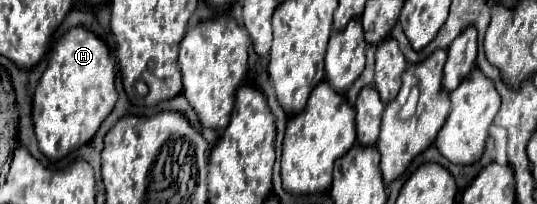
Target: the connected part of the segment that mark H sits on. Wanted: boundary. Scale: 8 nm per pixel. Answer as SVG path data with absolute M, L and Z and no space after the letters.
M82 26L68 30L54 44L48 68L34 92L32 120L40 152L56 162L72 150L88 144L102 120L112 112L116 100L116 58L108 46L94 32Z

